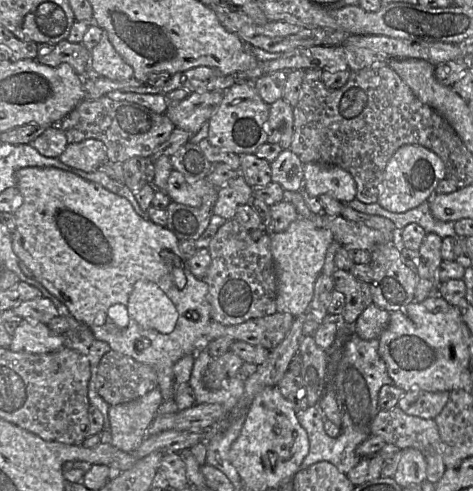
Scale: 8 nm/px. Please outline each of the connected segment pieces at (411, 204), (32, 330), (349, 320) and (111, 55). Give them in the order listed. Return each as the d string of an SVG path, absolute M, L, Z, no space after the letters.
M403 145L387 163L377 203L390 212L406 212L426 201L435 191L438 183L445 178L444 162L436 153L421 145Z
M22 319L17 323L8 349L30 354L52 353L65 345L64 336L52 332L47 324Z
M336 269L332 277L336 290L345 294L342 323L354 325L361 313L373 303L370 284L360 281L349 270Z
M105 31L99 44L90 53L90 72L93 75L118 82L134 78L133 68L115 50Z

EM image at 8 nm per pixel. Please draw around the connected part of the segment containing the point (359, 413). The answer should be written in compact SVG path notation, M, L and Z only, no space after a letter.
M352 334L345 343L337 376L334 377L338 401L342 403L341 433L338 437L330 437L326 433L324 429L325 416L317 406L297 412L297 418L307 431L310 442L309 453L304 458L300 469L308 468L320 461L328 461L341 472L347 474L357 466L361 458L356 454L356 449L371 436L371 425L380 411L380 389L384 385L394 384L385 362L379 355L379 343L379 338L364 340L356 334Z

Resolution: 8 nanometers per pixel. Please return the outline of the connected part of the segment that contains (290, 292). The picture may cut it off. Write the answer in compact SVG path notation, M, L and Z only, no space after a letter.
M302 217L294 221L285 231L273 234L271 252L280 276L278 312L290 313L295 317L306 314L314 297L316 280L324 267L326 253L334 241L336 240L331 230Z

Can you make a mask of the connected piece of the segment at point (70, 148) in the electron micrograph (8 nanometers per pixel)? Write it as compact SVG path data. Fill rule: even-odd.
M97 139L68 144L58 159L67 166L84 172L95 172L107 161L106 147Z

